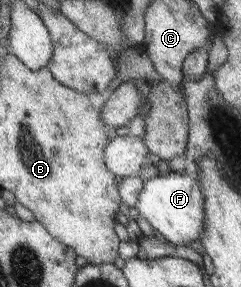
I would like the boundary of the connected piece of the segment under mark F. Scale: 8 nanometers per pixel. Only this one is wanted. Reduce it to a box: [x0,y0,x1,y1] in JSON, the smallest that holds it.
[134,172,205,245]

